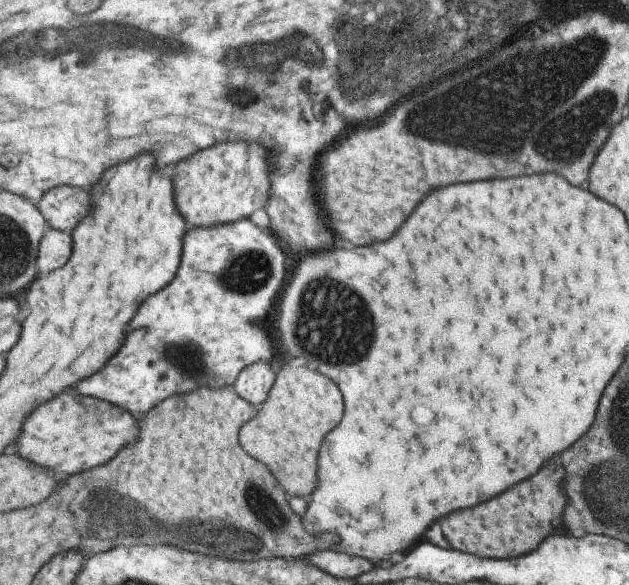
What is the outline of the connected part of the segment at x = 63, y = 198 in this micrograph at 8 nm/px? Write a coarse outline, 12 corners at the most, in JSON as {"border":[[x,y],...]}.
{"border":[[59,186],[39,210],[55,230],[73,230],[89,212],[83,188]]}

